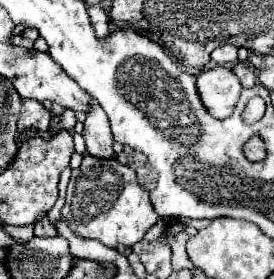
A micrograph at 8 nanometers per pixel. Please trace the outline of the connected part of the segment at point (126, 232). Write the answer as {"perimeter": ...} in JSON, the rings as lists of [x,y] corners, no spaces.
{"perimeter":[[[89,154],[83,156],[79,166],[79,174],[73,172],[67,186],[67,200],[61,210],[65,218],[69,218],[71,230],[85,238],[95,238],[109,248],[119,244],[133,246],[143,240],[143,234],[159,220],[155,214],[149,192],[141,188],[137,182],[137,174],[133,168],[121,164],[117,158],[93,158]]]}

